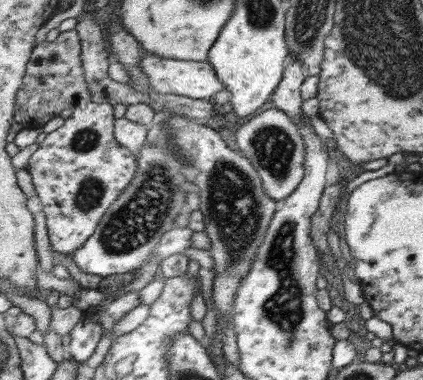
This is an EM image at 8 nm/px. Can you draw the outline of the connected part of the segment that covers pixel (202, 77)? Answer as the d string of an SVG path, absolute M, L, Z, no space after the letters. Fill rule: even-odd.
M143 52L143 55L144 57L140 65L148 76L150 86L152 86L154 92L211 100L215 94L219 94L221 90L226 89L225 83L220 79L216 68L208 61L195 62L175 58L163 58L149 52Z

